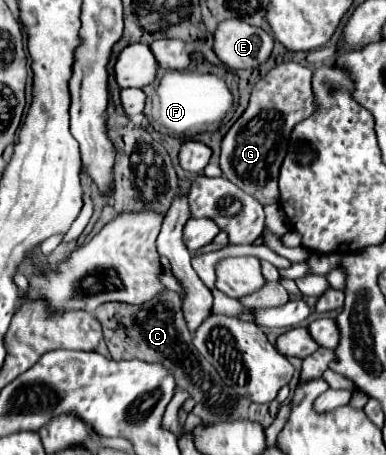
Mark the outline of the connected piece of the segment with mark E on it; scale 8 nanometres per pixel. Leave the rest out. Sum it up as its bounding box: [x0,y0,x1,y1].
[215,20,273,70]

